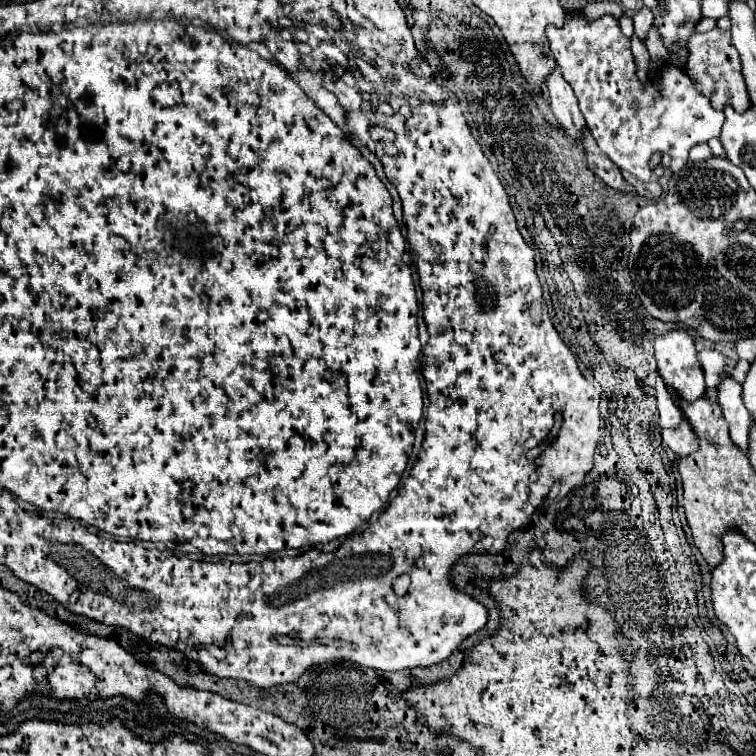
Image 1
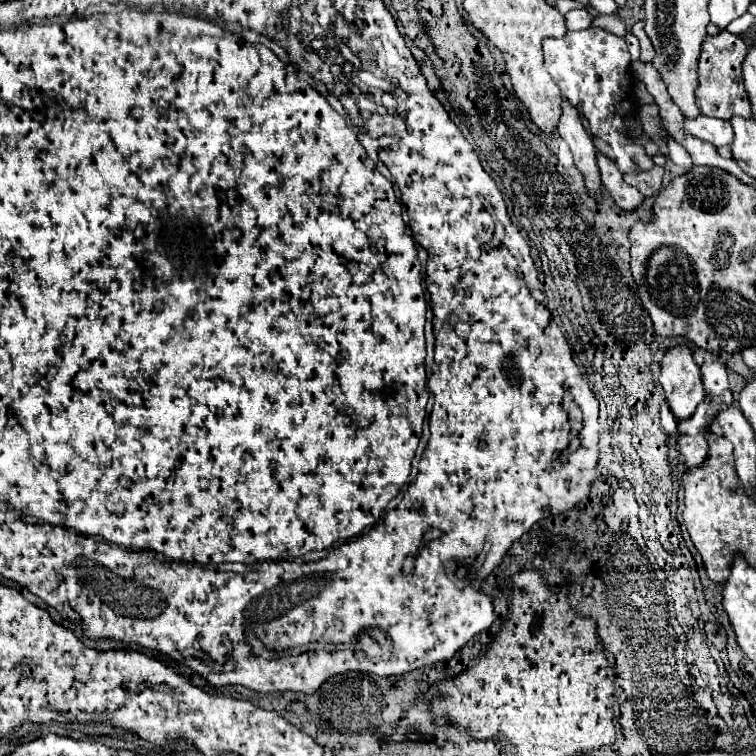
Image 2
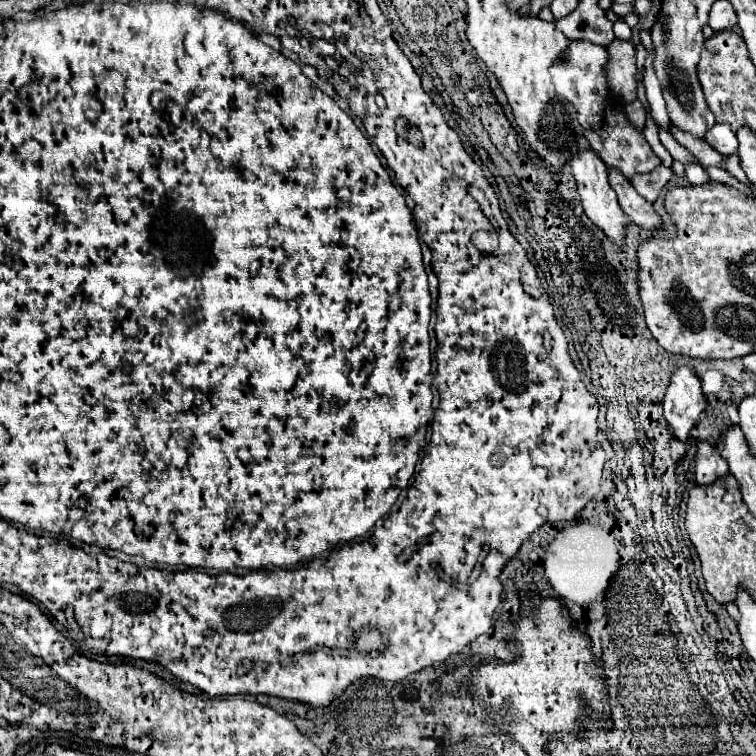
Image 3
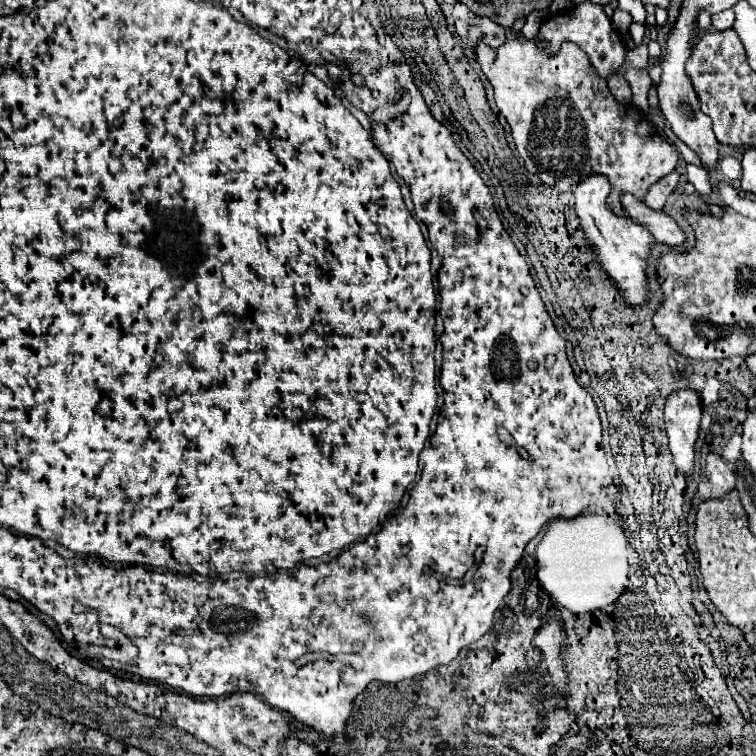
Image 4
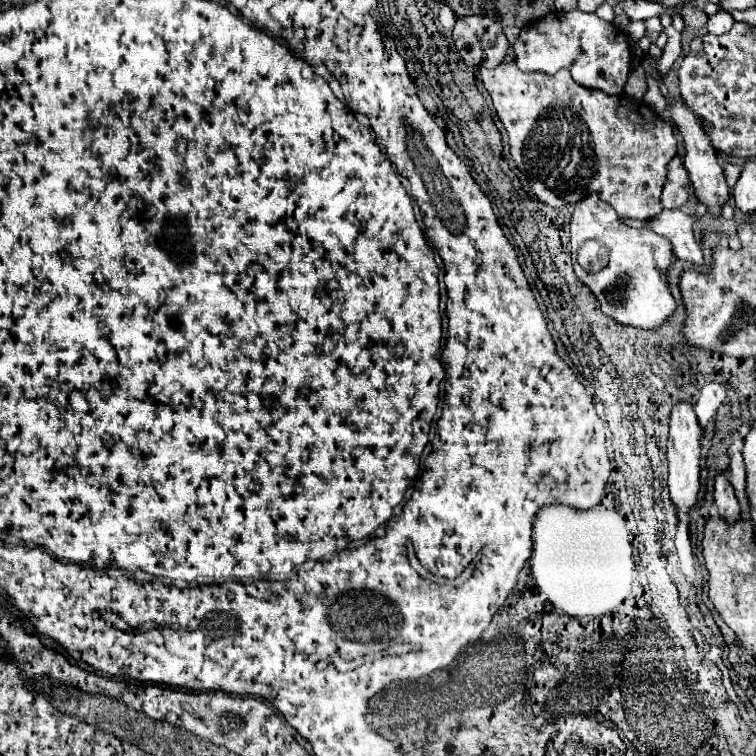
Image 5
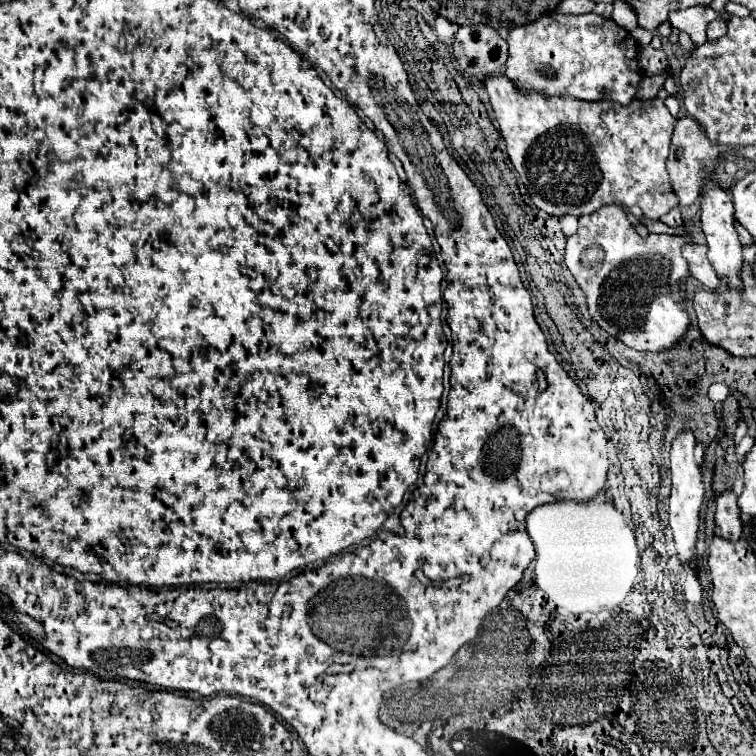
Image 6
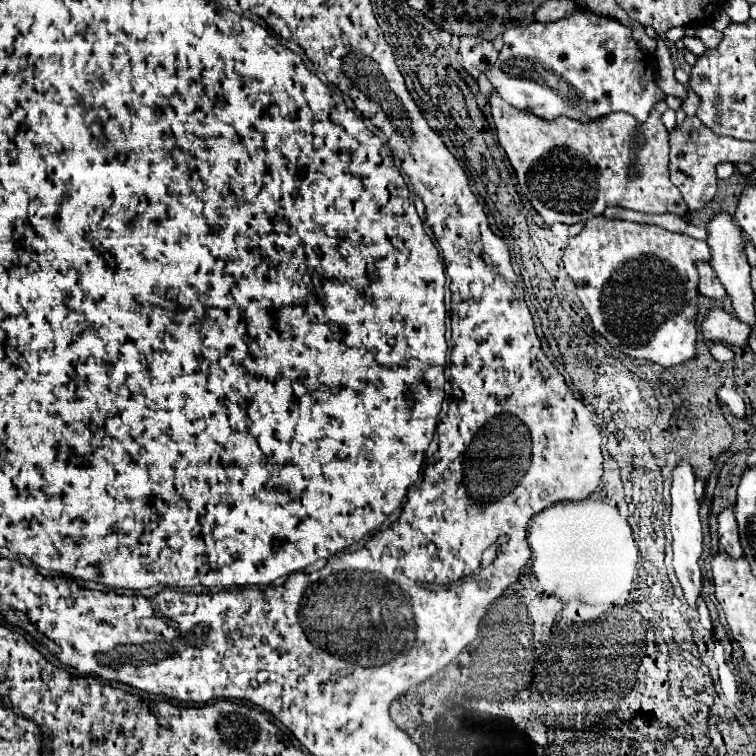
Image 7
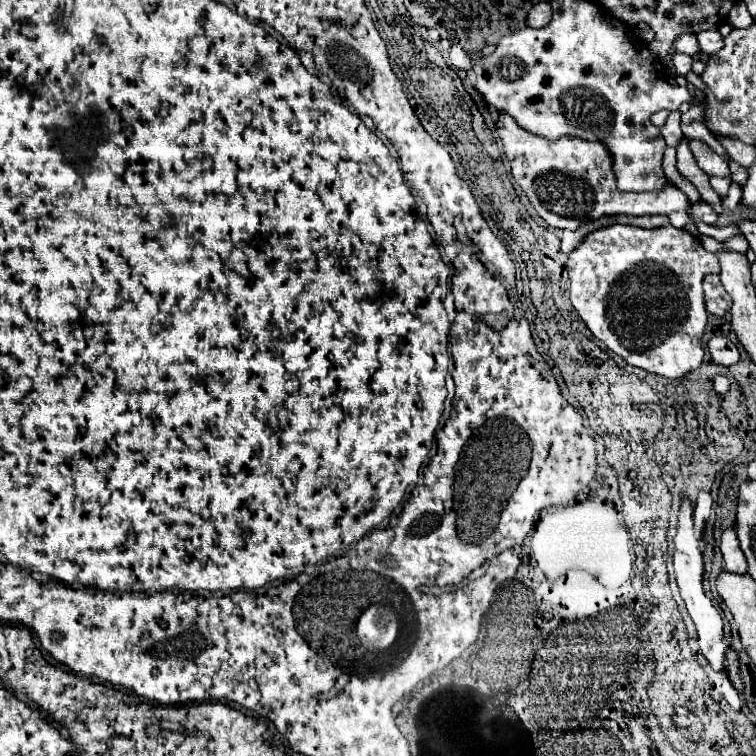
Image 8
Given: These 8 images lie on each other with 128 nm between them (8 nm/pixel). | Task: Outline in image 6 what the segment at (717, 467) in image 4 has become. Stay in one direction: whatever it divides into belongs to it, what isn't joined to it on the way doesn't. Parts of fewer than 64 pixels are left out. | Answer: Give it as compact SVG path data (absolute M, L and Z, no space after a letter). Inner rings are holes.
M724 490L716 498L716 526L720 534L728 540L738 540L742 534L742 522L740 522L740 506L736 506L738 498L732 490Z

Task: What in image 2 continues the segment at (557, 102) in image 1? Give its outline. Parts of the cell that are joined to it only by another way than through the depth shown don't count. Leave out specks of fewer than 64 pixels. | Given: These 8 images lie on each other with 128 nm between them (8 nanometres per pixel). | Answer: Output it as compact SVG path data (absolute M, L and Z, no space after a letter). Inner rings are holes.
M562 98L560 108L562 108L562 116L558 122L558 134L570 146L574 154L574 164L586 178L588 192L592 196L598 196L602 182L600 182L600 172L596 166L596 148L592 144L592 138L586 134L580 122L580 116L576 114L576 108L566 98Z

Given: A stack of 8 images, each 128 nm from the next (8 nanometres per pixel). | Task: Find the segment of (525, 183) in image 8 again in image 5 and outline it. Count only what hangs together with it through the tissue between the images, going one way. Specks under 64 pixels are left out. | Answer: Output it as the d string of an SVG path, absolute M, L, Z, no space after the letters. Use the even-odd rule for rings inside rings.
M514 60L502 62L494 70L480 68L480 76L492 96L496 114L508 132L510 154L520 172L528 176L540 202L560 208L598 192L620 218L650 220L662 212L660 194L668 174L668 162L676 156L676 136L672 126L646 102L634 100L634 108L620 108L620 96L580 86L570 76L570 70L558 70L556 74L522 72Z

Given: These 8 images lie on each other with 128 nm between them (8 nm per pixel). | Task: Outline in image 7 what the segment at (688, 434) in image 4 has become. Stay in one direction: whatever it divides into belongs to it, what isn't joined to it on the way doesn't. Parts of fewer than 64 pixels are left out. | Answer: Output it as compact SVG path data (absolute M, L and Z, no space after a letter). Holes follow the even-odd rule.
M680 460L672 474L672 512L670 512L670 530L672 530L672 548L674 548L674 572L680 580L684 596L688 598L690 606L696 608L700 588L702 588L702 574L698 560L702 556L702 524L698 518L700 502L694 492L694 468L688 460Z

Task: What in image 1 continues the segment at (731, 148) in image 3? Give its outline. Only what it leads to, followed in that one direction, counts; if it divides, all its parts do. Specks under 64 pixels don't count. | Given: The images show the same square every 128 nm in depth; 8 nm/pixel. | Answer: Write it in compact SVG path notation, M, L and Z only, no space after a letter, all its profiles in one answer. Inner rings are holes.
M566 10L566 22L562 28L548 26L546 36L550 40L550 50L556 58L556 64L562 68L564 78L574 88L576 98L580 102L580 110L586 118L586 126L592 132L600 150L620 168L628 170L642 182L652 180L650 172L650 158L654 152L670 154L672 160L688 160L688 152L694 144L708 142L720 134L724 124L724 112L712 108L708 96L696 90L696 82L688 78L682 68L676 66L662 66L656 78L648 78L640 82L636 76L636 62L630 52L630 38L626 38L620 30L620 24L614 16L606 14L598 20L588 22L582 10Z

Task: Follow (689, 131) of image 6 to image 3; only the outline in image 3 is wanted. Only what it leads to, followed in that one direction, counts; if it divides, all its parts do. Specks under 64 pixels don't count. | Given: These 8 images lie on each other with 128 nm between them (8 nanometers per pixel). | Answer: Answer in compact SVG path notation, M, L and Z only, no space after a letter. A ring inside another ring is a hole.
M660 164L656 166L656 170L648 174L636 174L636 178L632 178L630 182L640 196L644 196L648 202L654 202L662 192L662 188L666 186L666 182L670 180L670 176L672 176L672 170Z

